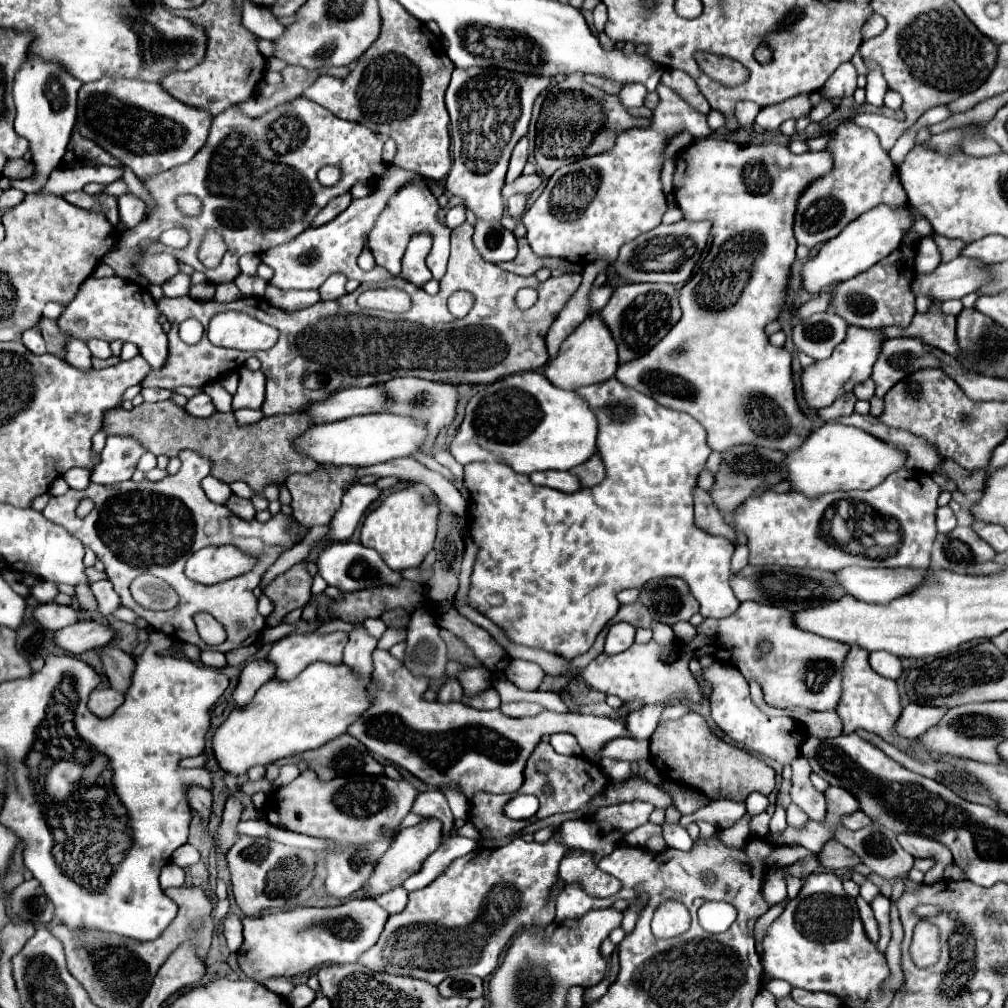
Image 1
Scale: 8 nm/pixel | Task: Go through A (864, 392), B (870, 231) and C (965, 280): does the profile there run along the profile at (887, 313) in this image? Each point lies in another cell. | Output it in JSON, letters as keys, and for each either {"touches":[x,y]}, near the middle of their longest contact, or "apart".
{"A":"apart","B":{"touches":[869,267]},"C":{"touches":[909,285]}}

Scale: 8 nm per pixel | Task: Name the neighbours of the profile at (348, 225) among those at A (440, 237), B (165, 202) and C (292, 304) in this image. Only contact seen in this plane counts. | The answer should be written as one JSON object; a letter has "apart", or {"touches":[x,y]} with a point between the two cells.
{"A":{"touches":[386,204]},"B":{"touches":[285,242]},"C":{"touches":[290,289]}}

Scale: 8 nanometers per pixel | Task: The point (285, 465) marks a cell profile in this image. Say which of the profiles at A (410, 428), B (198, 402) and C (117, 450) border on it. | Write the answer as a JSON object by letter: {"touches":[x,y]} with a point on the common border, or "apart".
{"A":{"touches":[302,454]},"B":{"touches":[198,416]},"C":{"touches":[131,438]}}

